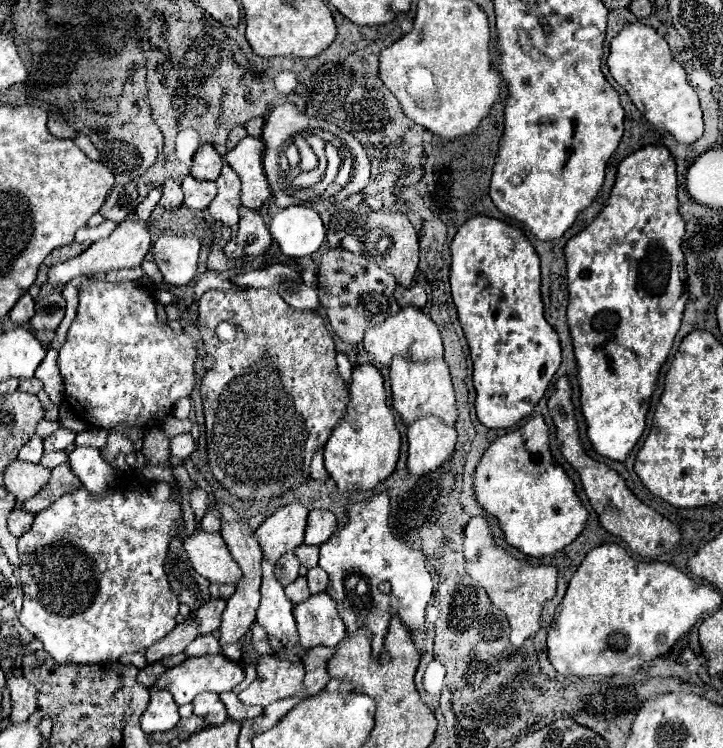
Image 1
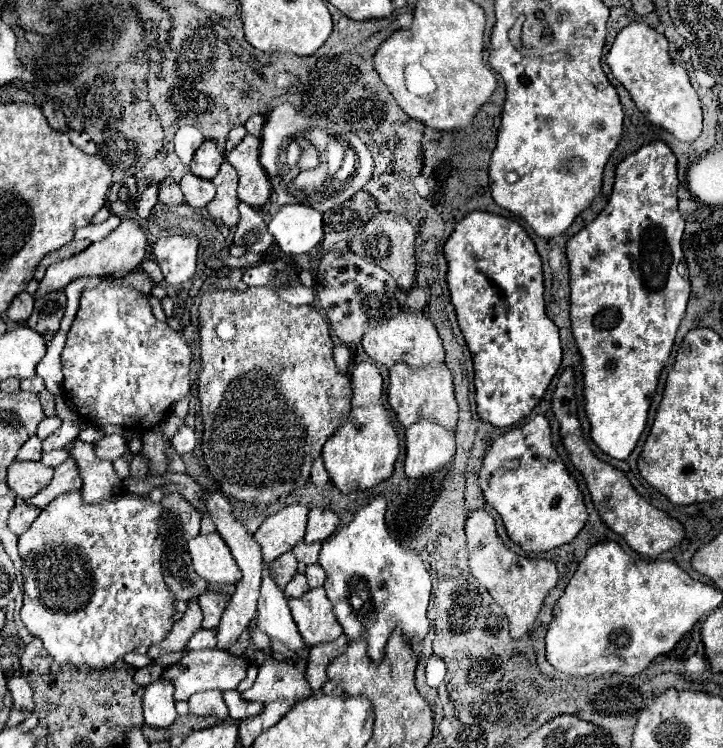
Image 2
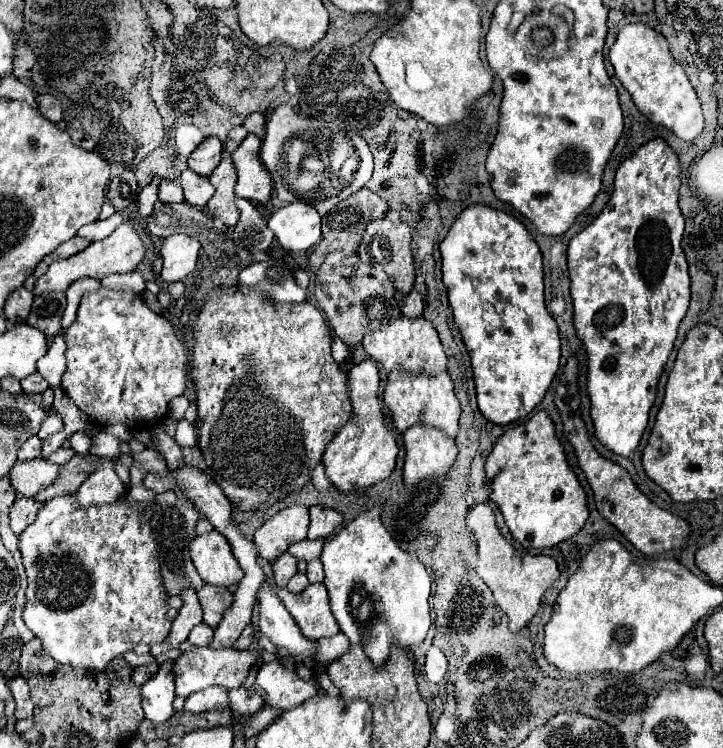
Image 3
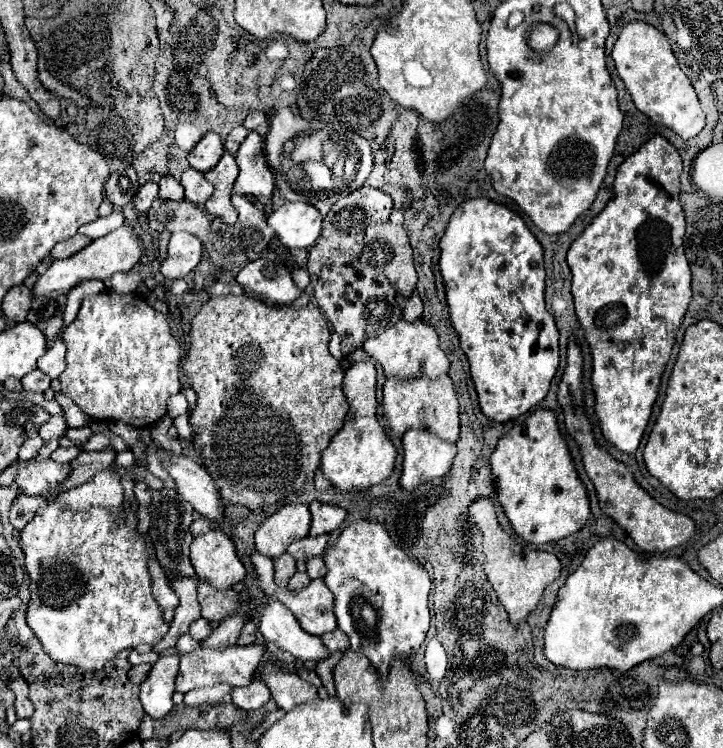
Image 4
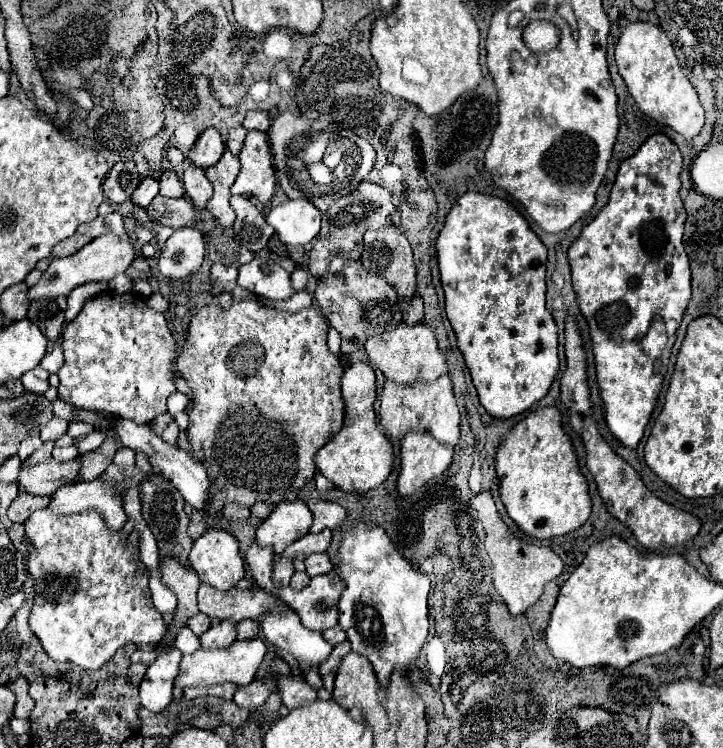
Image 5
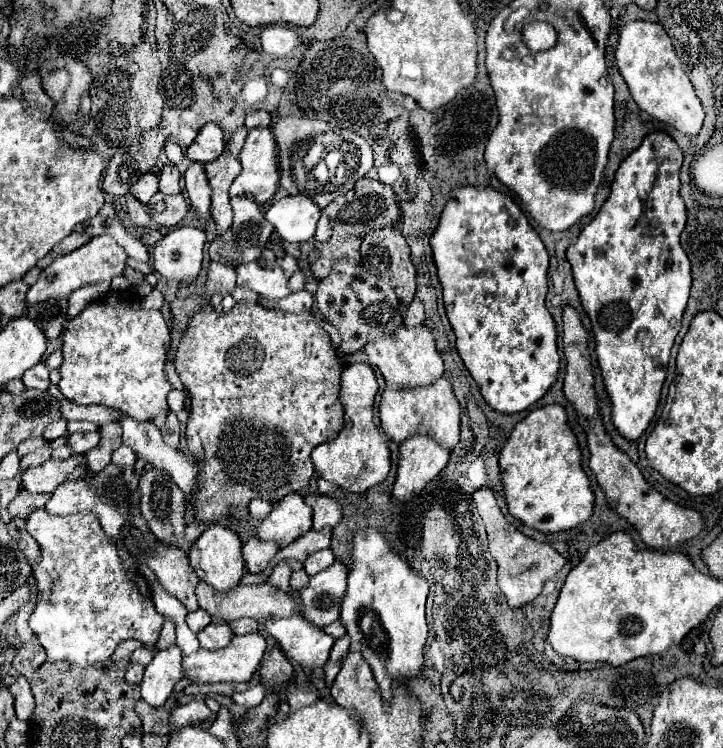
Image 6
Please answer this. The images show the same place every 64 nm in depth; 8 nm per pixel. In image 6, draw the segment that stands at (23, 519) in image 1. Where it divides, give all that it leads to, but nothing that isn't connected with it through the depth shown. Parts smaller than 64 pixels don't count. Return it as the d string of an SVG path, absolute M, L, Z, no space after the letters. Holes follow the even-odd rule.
M20 490L18 496L10 502L8 512L12 516L28 516L36 508L44 508L44 504L50 500L50 494L32 494L28 490Z

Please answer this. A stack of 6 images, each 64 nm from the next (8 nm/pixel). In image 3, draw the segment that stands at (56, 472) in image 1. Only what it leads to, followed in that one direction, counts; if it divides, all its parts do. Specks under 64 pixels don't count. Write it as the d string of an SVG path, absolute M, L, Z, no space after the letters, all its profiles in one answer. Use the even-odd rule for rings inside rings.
M86 454L86 456L74 456L70 462L66 462L60 470L60 480L52 484L52 488L46 488L44 492L38 492L34 498L40 502L48 502L56 496L66 496L72 494L100 464L110 462L110 458L96 456L96 454Z

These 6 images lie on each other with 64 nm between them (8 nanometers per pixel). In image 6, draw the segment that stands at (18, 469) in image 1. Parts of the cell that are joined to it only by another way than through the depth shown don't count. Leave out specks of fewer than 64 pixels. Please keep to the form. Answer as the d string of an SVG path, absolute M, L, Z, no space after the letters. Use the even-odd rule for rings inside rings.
M74 454L66 460L46 460L36 468L22 472L22 488L34 494L52 494L66 480L82 480L88 474L84 454Z

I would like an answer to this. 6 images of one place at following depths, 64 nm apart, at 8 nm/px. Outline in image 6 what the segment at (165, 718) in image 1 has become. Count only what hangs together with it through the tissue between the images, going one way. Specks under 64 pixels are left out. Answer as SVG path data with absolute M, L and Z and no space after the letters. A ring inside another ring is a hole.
M172 644L166 650L156 652L152 662L146 666L144 680L140 684L142 698L150 706L158 708L168 700L174 684L180 682L182 678L184 678L182 654L180 654L180 648Z

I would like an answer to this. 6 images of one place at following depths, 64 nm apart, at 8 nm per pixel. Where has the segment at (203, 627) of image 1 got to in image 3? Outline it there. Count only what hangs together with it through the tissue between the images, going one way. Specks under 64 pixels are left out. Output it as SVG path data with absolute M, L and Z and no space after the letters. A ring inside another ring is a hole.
M204 584L198 590L198 598L200 598L202 610L204 610L204 622L208 626L216 626L222 620L224 612L234 602L234 594L228 588L218 588L218 586L210 586L210 584Z

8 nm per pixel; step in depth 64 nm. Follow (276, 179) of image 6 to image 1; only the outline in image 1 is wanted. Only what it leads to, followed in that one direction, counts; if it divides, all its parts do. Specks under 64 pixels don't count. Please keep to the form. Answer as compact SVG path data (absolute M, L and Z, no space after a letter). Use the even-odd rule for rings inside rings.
M246 136L234 150L226 154L226 162L236 170L242 180L242 204L248 208L260 208L270 196L270 186L262 168L264 146L258 138Z

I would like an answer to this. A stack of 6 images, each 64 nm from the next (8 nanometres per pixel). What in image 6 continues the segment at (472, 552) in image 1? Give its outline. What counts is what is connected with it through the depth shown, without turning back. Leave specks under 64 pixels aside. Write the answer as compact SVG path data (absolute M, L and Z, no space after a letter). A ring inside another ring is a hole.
M490 488L476 490L472 494L472 498L474 498L478 513L488 530L490 554L498 562L498 586L500 586L502 594L508 598L510 608L520 608L520 606L528 604L530 600L534 600L542 592L544 582L550 580L564 566L566 560L552 546L528 538L522 532L518 532L512 524L508 524L508 520L500 512L494 492Z

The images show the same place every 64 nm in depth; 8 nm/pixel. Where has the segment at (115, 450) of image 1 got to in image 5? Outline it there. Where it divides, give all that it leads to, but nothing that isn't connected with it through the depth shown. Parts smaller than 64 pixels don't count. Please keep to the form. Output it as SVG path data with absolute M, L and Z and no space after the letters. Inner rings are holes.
M92 432L92 434L88 434L88 436L80 436L80 438L76 438L76 448L78 448L78 452L80 454L84 454L84 452L92 452L92 450L96 450L100 444L104 442L104 434L102 432Z

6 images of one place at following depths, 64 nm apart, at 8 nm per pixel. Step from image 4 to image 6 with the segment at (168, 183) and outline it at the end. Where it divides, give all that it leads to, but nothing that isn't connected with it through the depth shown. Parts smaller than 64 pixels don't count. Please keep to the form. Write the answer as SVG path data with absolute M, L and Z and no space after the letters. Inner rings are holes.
M166 164L160 170L160 192L162 194L180 194L180 172L174 164Z

